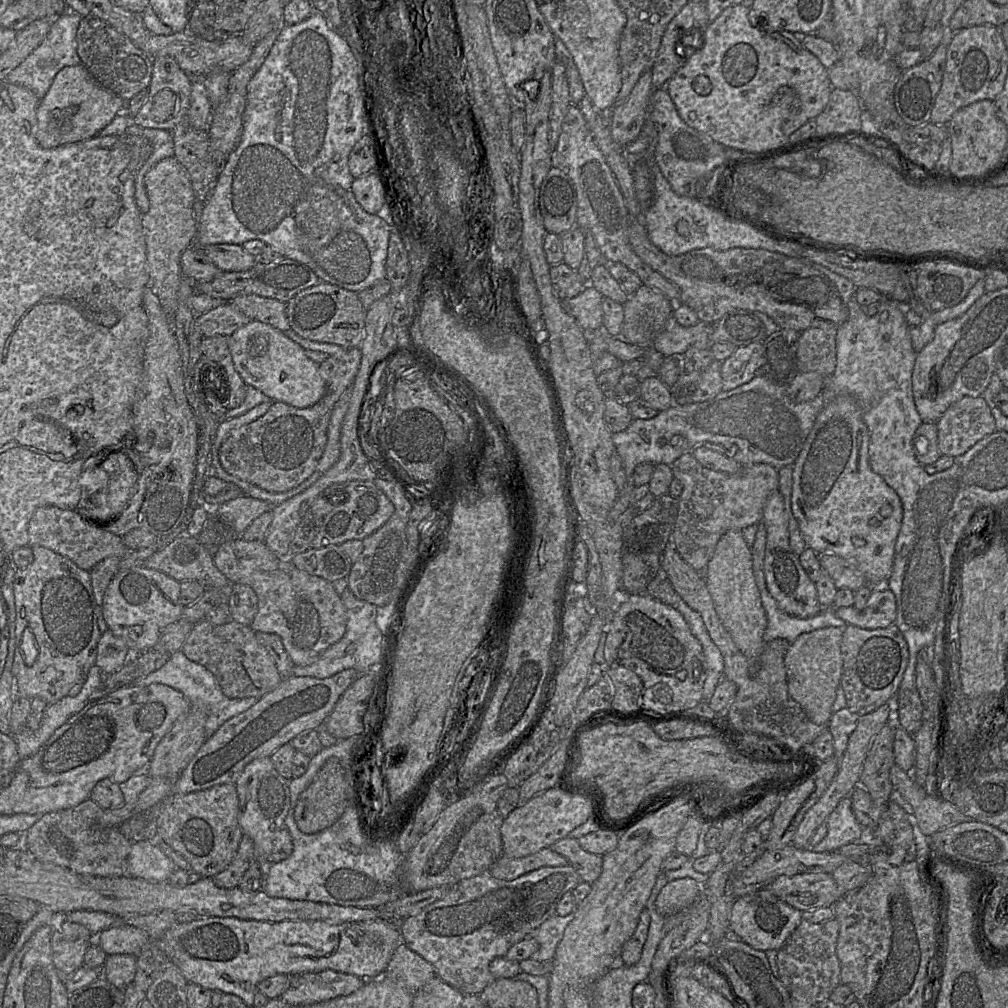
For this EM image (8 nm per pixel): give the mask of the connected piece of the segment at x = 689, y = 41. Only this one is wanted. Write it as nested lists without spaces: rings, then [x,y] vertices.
[[[689,1],[684,8],[671,20],[663,35],[662,42],[658,51],[658,55],[651,69],[653,90],[665,89],[668,81],[675,75],[675,73],[685,64],[687,54],[693,49],[699,50],[703,41],[703,31],[709,24],[708,12],[706,4]]]

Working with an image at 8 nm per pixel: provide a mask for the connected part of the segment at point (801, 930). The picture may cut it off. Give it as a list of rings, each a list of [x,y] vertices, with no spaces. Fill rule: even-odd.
[[[836,918],[821,923],[802,920],[784,945],[778,950],[778,979],[799,1001],[817,1005],[828,999],[840,984],[840,962],[836,953],[839,923]]]

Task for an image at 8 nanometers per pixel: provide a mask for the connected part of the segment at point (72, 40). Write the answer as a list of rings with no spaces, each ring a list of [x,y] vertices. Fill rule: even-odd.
[[[66,11],[55,17],[45,39],[7,75],[5,81],[7,83],[24,86],[32,90],[40,100],[43,99],[54,77],[62,68],[81,63],[77,53],[77,31],[81,18],[82,16],[75,11]]]

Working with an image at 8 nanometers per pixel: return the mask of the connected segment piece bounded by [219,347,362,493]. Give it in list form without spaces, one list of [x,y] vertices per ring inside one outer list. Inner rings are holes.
[[[359,347],[349,348],[343,354],[330,355],[319,364],[318,370],[327,392],[314,405],[296,408],[273,401],[263,416],[232,430],[219,450],[219,461],[224,470],[271,493],[286,492],[305,481],[314,472],[324,452],[331,412],[341,395],[351,388],[361,354]]]

